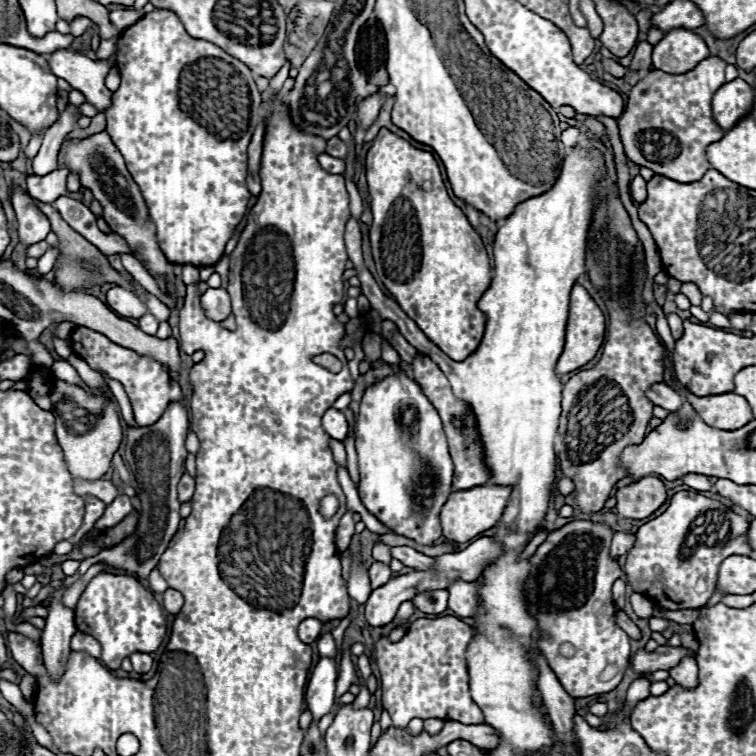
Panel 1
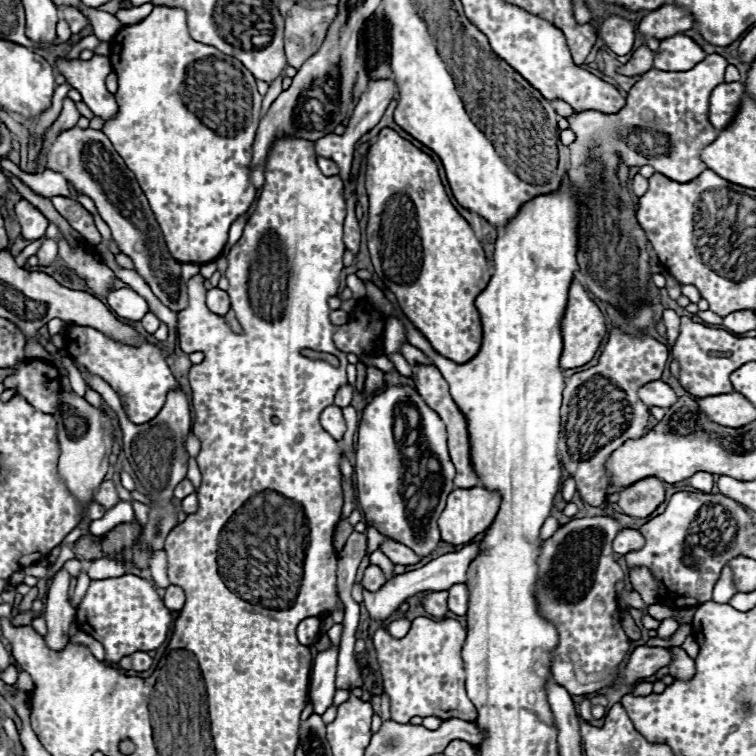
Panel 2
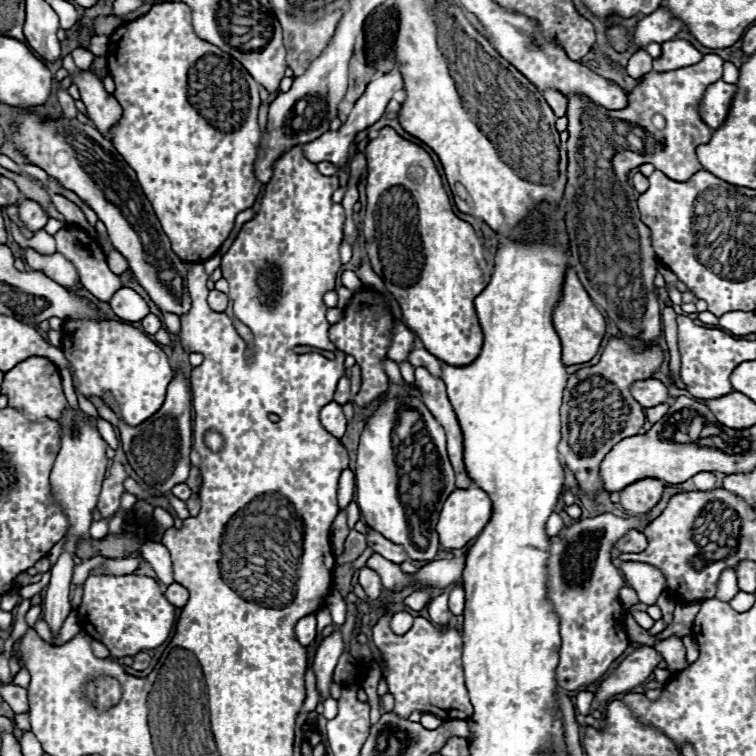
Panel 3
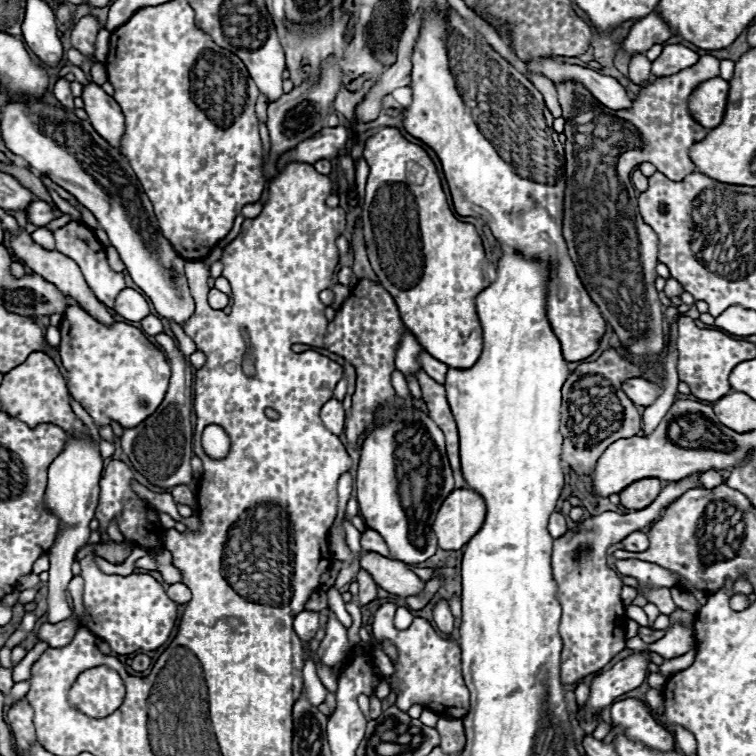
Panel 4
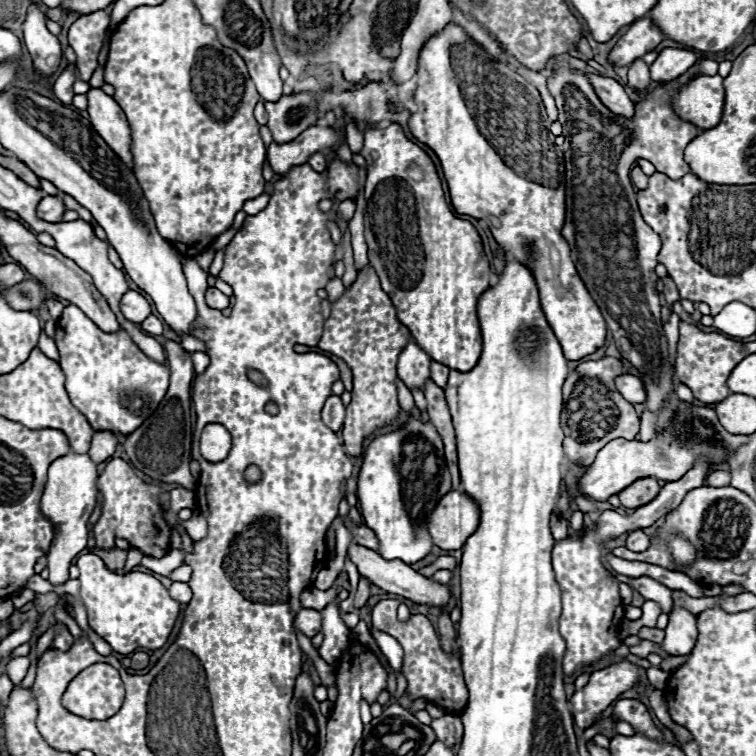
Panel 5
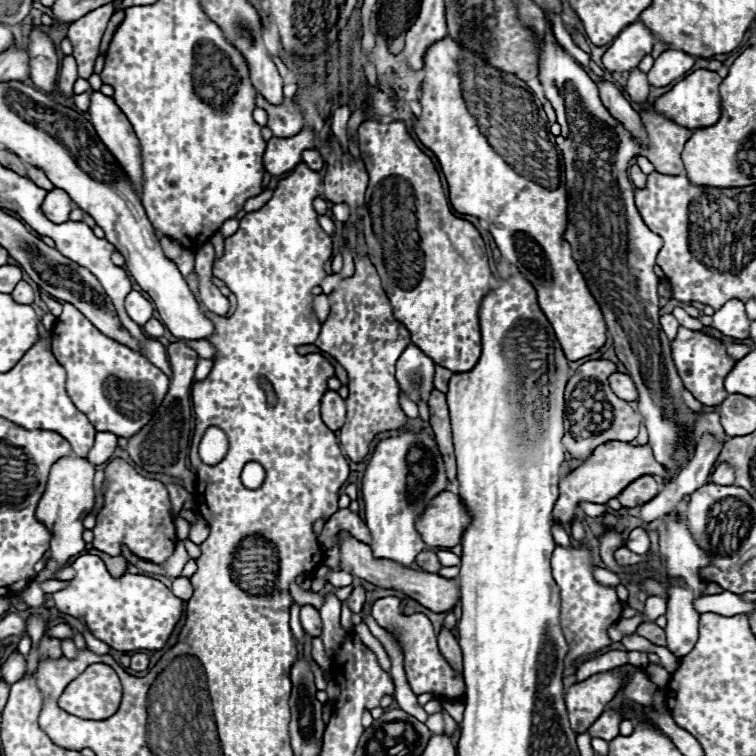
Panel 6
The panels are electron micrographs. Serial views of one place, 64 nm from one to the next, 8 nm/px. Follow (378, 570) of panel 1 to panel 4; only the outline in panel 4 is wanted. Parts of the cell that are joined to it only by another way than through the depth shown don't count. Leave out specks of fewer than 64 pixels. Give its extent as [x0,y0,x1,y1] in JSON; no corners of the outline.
[358,570,378,606]

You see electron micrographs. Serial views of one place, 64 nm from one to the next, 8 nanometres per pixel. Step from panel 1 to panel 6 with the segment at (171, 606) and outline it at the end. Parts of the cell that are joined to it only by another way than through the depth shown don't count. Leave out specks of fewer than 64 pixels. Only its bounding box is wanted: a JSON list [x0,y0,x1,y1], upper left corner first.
[172,576,194,600]

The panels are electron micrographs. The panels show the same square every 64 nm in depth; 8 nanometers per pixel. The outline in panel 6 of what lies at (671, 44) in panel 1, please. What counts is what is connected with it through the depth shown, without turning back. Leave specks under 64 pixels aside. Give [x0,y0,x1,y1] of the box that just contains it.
[646,50,696,88]

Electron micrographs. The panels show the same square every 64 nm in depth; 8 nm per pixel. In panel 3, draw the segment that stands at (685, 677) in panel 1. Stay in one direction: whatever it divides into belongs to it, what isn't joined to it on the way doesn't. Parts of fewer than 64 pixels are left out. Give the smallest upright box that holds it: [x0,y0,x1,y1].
[654,636,686,672]

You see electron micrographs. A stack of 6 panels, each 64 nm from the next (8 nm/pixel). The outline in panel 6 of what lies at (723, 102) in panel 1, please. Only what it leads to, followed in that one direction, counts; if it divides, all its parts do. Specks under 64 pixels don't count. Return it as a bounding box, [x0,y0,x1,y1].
[652,70,722,128]

